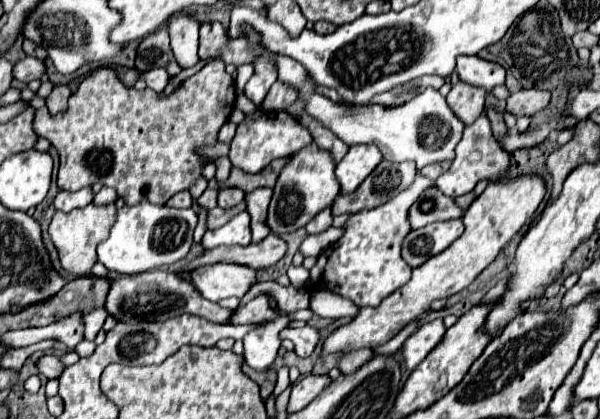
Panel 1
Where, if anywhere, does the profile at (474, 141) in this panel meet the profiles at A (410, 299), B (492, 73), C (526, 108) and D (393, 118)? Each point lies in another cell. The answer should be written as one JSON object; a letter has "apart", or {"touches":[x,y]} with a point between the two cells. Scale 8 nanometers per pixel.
{"A":{"touches":[498,179]},"B":"apart","C":"apart","D":{"touches":[457,143]}}

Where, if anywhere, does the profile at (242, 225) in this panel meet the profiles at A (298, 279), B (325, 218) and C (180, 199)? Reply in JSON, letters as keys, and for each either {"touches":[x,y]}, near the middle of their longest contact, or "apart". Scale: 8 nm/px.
{"A":"apart","B":"apart","C":"apart"}

